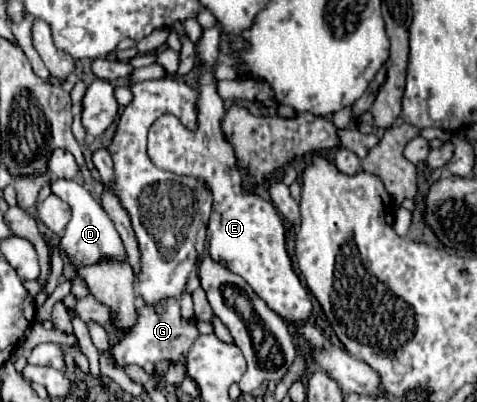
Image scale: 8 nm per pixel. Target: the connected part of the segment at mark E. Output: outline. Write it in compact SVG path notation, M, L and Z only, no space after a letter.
M219 28L203 30L203 36L197 44L197 54L205 64L205 70L199 78L201 96L197 102L197 130L191 132L183 128L177 118L159 118L149 130L149 158L161 170L197 176L209 184L213 192L213 212L207 228L211 258L245 278L255 294L263 298L267 306L285 322L291 326L305 324L311 318L313 304L307 288L293 270L293 262L285 246L283 216L269 200L259 198L257 194L243 188L243 176L237 172L237 168L233 168L233 146L229 140L225 140L225 132L221 132L225 106L215 92L215 78L211 72L219 60Z

